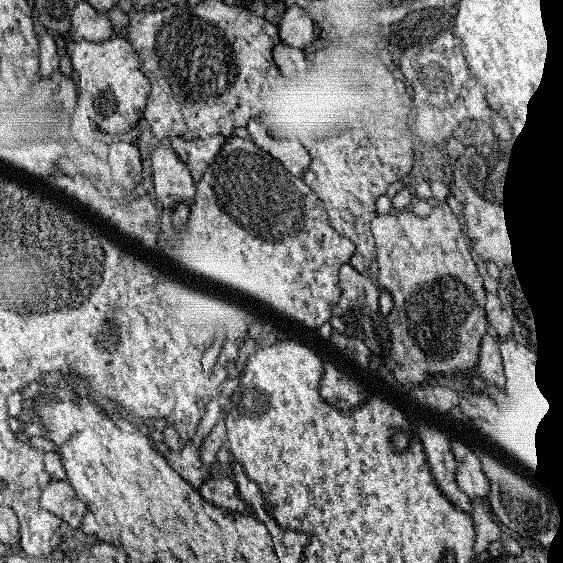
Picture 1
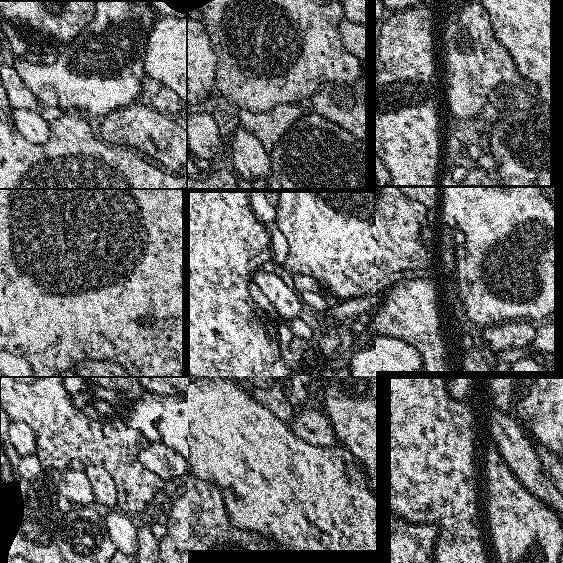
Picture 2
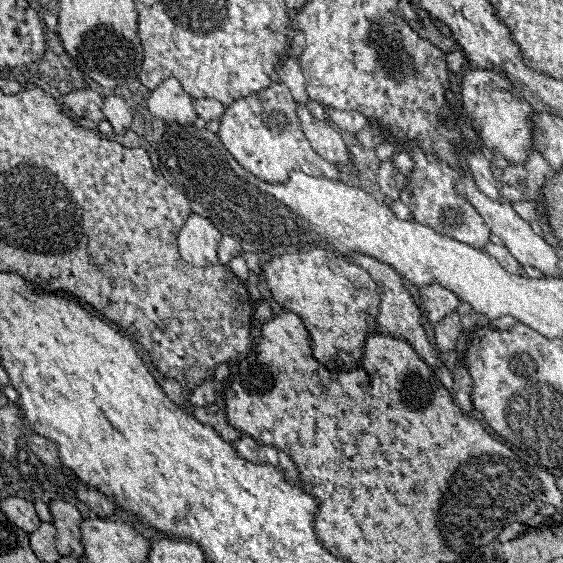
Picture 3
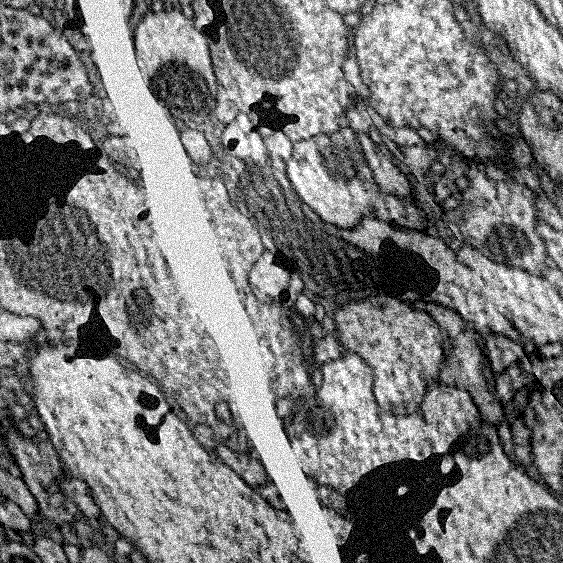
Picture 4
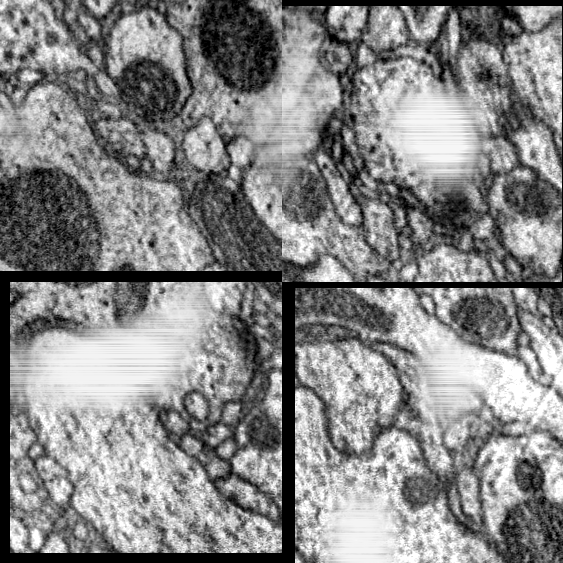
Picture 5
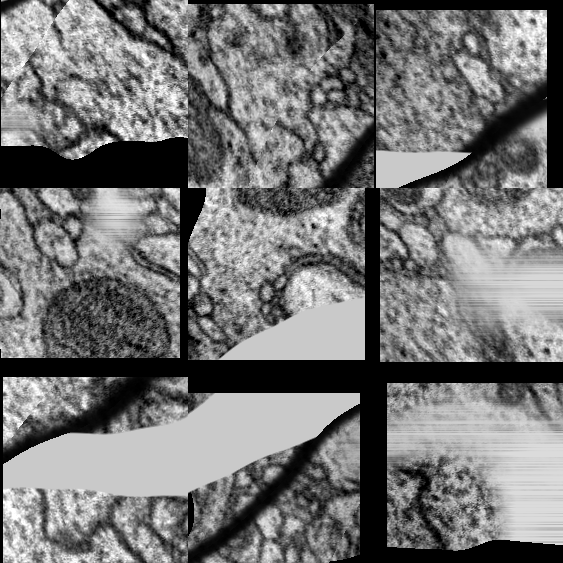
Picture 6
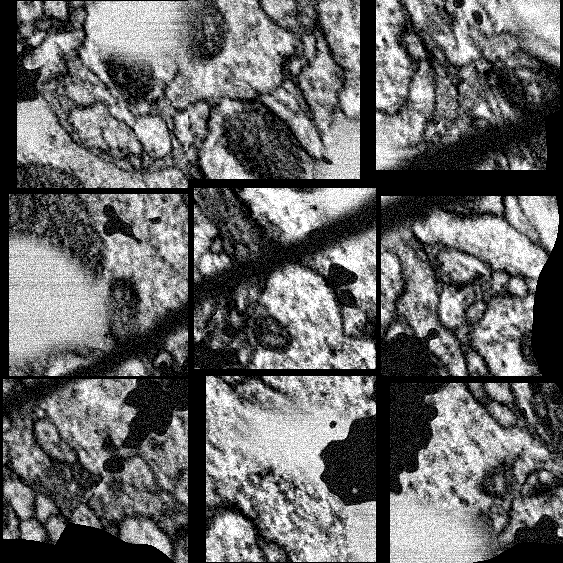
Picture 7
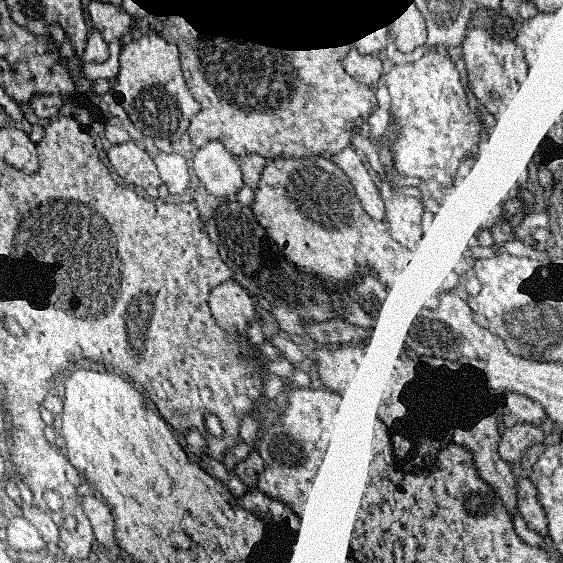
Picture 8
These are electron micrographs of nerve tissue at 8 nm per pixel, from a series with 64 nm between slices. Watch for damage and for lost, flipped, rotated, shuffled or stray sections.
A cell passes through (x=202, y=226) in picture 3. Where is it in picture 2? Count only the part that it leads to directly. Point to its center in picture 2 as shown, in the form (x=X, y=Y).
(x=287, y=304)

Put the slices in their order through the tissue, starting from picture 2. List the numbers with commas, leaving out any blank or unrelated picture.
2, 1, 6, 7, 8, 5, 4, 3

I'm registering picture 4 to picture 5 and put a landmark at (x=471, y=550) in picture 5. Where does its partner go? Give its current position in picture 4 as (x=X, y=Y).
(x=530, y=504)

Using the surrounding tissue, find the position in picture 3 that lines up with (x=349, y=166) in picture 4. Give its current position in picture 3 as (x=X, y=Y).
(x=282, y=125)

